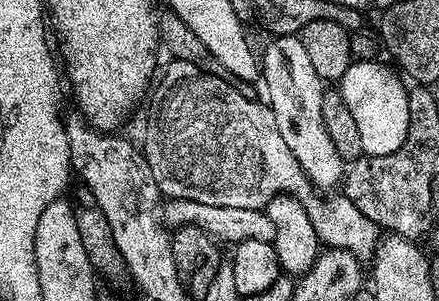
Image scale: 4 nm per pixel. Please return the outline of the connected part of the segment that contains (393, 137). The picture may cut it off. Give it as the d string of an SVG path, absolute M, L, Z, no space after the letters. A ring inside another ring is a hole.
M354 61L340 80L342 100L352 112L352 117L356 120L356 130L360 132L363 156L396 153L396 149L404 145L410 120L408 117L410 93L407 84L402 84L403 76L397 70L394 71L389 71L382 61L372 63Z

